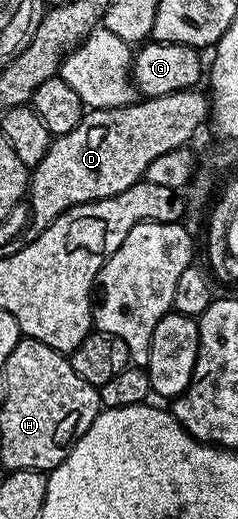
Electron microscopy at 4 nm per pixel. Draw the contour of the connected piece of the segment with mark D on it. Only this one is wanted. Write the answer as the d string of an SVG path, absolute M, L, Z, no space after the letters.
M200 89L175 91L169 95L154 95L141 98L135 103L124 107L97 107L89 110L70 129L70 133L53 138L50 149L46 149L46 157L37 167L31 168L28 181L26 203L32 206L33 232L39 233L47 229L59 215L74 205L102 201L106 197L114 197L135 183L144 179L150 161L179 147L188 147L195 137L196 130L207 124L210 119L210 99Z

